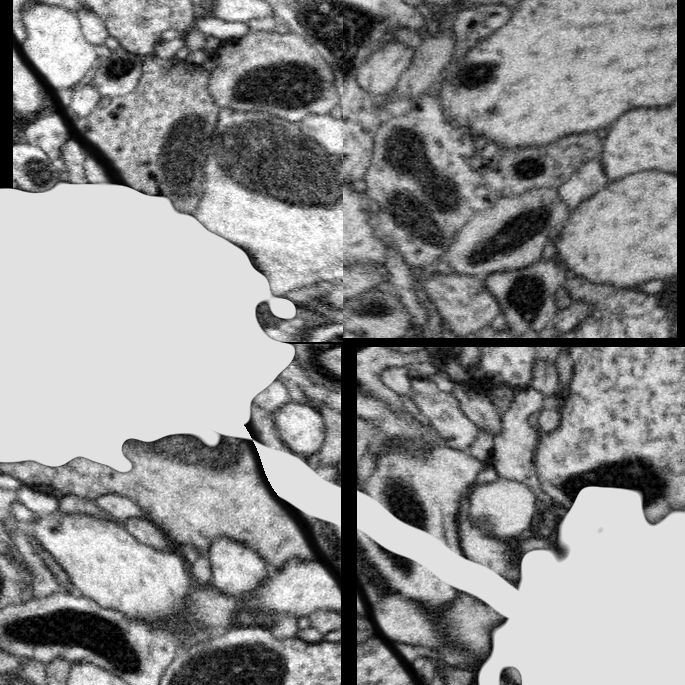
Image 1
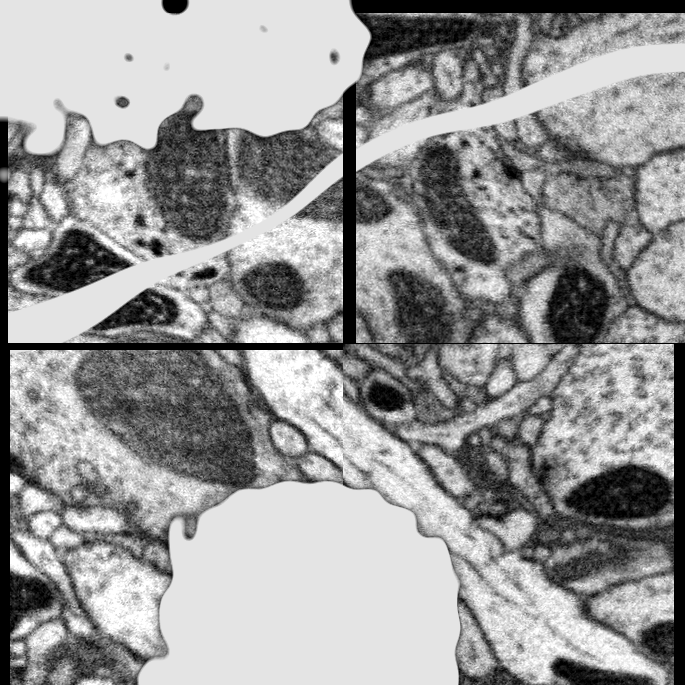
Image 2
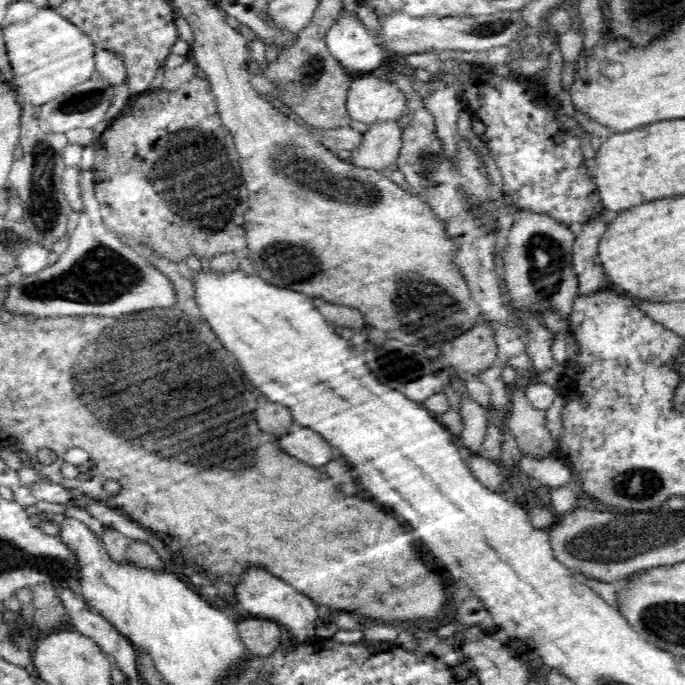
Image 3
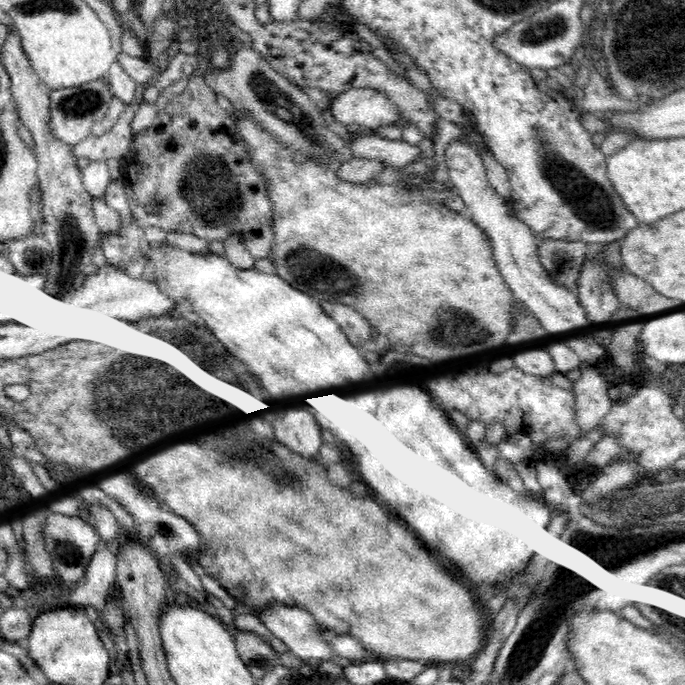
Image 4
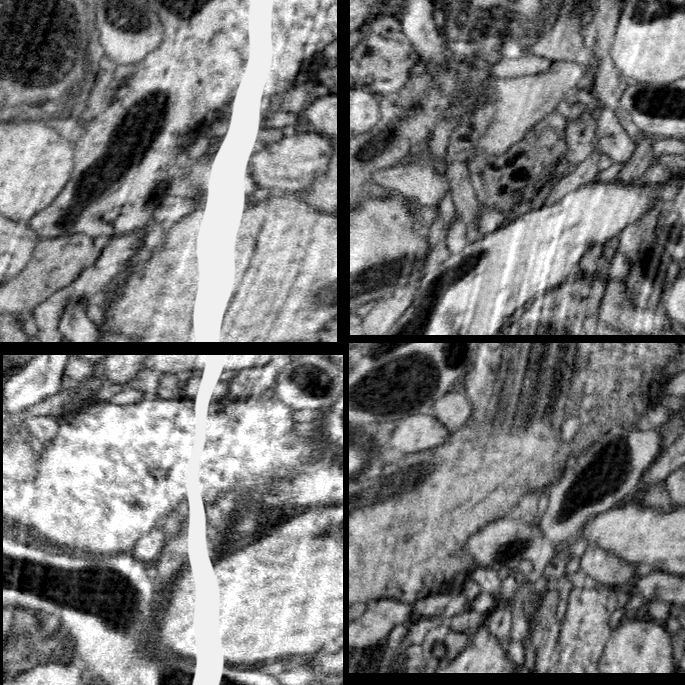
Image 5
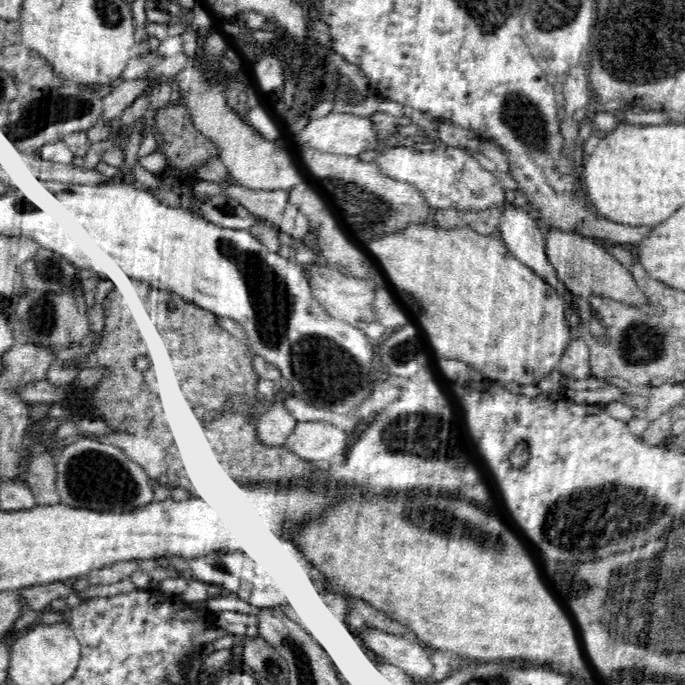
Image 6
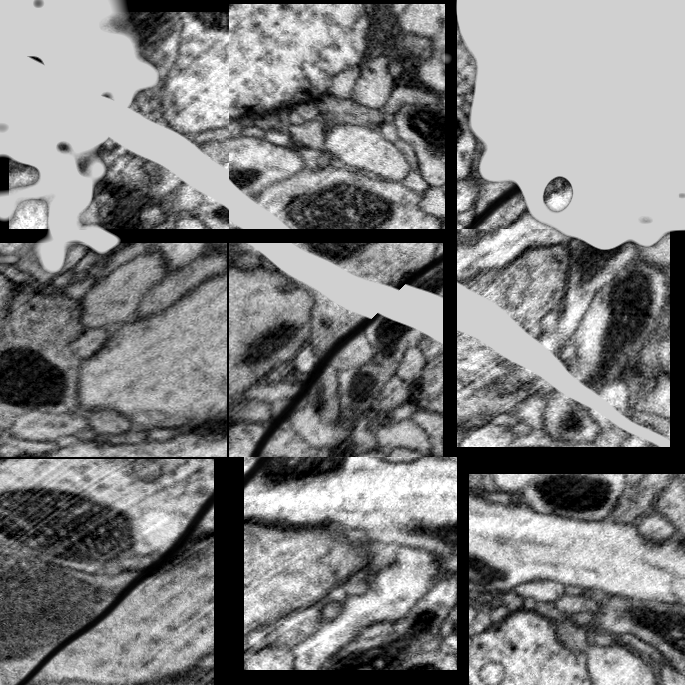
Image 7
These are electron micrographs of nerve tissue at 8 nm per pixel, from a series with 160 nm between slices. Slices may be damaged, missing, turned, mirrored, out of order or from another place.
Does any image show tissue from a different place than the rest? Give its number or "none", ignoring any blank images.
none

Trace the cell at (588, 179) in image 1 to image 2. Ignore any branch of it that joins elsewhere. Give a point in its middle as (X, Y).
(635, 238)

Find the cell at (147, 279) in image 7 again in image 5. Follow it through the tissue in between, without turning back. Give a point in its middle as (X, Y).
(57, 261)

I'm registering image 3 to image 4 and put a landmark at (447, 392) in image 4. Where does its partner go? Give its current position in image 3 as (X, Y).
(451, 429)

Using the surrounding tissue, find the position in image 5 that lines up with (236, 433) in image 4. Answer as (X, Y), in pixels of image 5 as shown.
(474, 434)

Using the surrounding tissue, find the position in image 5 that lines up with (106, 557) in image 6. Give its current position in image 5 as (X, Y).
(589, 551)

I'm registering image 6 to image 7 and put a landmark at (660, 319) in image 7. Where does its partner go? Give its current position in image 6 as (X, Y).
(13, 351)

